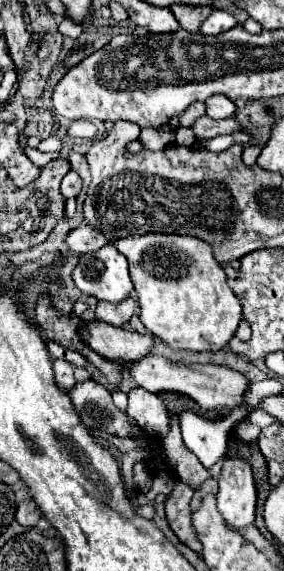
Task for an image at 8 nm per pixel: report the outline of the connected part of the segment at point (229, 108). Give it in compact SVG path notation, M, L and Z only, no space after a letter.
M211 96L207 98L207 114L215 120L221 120L221 118L233 118L235 112L237 112L237 106L233 100L225 98L225 96Z

